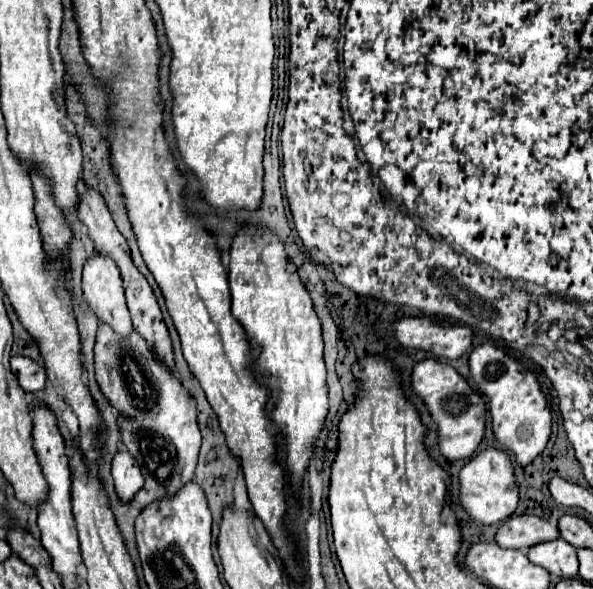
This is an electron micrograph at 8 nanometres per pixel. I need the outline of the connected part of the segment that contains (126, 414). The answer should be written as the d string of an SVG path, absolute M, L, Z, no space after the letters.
M106 323L98 325L96 345L94 345L94 363L96 363L96 381L100 385L100 391L106 395L110 405L118 411L118 431L122 435L122 443L126 445L130 455L136 459L146 479L144 487L136 493L134 501L138 501L144 507L156 501L156 497L174 493L176 489L180 489L180 485L194 479L194 469L196 469L198 451L200 451L200 429L196 423L196 401L192 399L188 389L182 385L182 381L174 377L172 371L154 357L152 349L138 335L138 331L132 331L130 335L124 337L112 331Z

